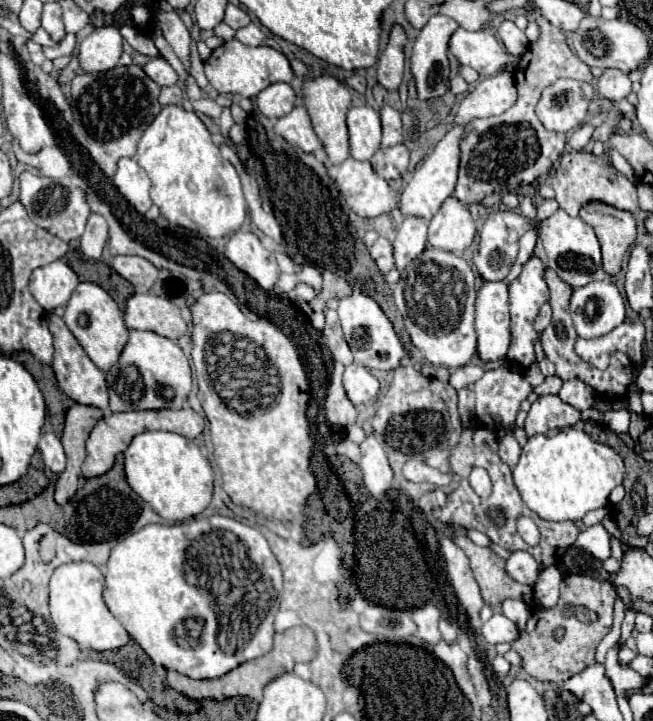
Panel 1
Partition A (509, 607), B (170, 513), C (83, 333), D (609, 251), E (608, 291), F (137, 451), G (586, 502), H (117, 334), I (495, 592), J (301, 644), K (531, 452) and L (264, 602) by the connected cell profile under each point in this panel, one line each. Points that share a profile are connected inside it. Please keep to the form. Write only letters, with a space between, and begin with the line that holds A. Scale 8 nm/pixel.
A
B F
C H
D
E
G K
I
J
L

